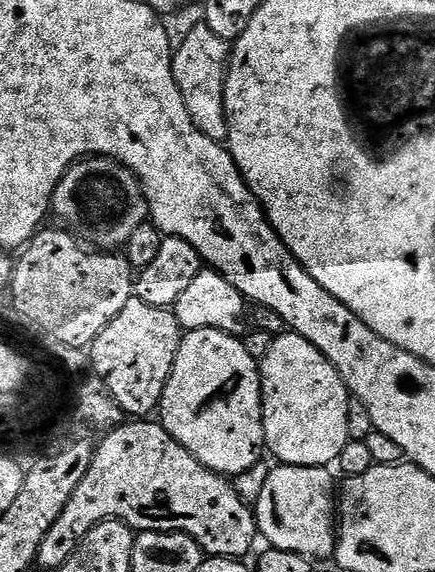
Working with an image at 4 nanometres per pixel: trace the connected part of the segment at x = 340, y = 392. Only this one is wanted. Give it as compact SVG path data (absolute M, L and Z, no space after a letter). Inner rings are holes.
M286 330L279 336L272 337L269 349L265 352L265 357L260 357L259 371L261 373L261 405L263 406L263 426L265 427L265 447L268 455L273 455L275 461L282 465L293 465L295 467L326 467L332 465L341 457L341 452L348 446L350 438L348 436L348 404L351 393L345 387L345 379L337 373L337 368L326 356L321 353L307 338L303 338L297 332Z

